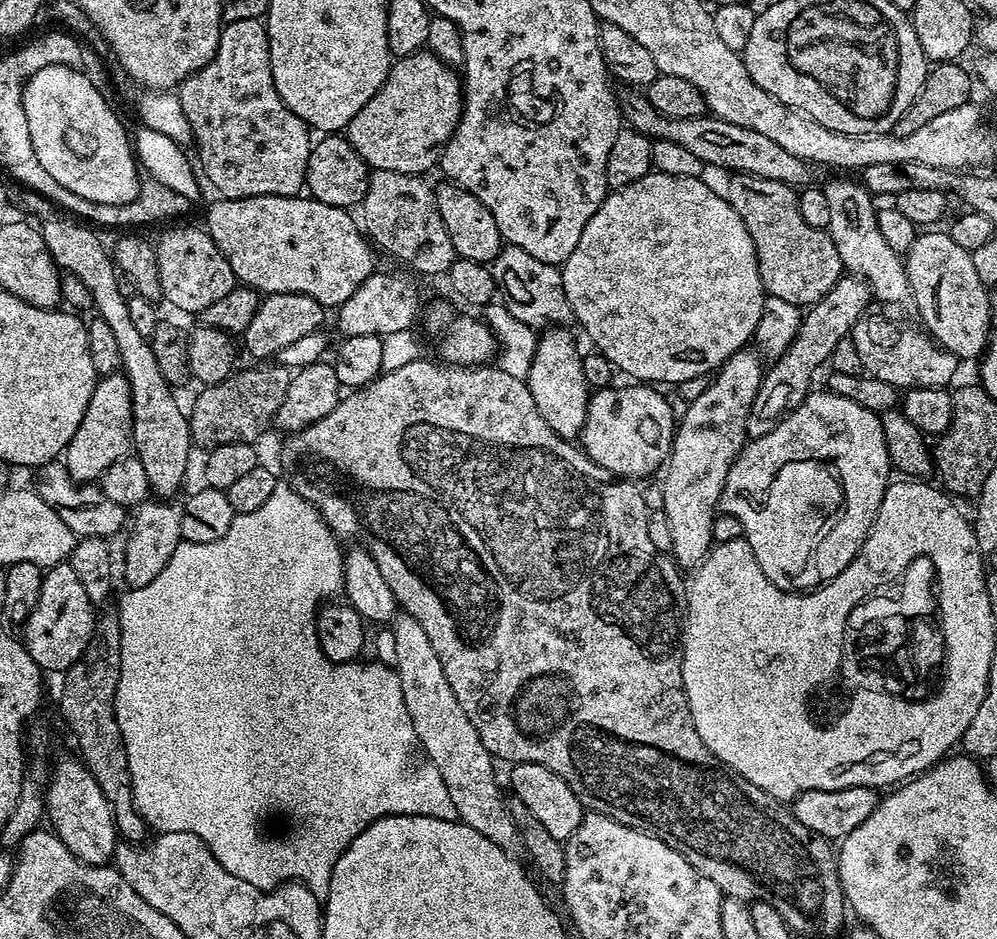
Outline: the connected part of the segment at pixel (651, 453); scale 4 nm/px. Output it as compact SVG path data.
M628 382L625 388L616 387L598 388L589 395L584 429L580 432L578 440L584 455L597 466L606 469L617 478L640 482L643 476L652 476L656 471L657 475L665 467L672 452L672 439L676 437L678 416L677 413L676 416L672 413L671 402L660 393L663 391L647 383Z

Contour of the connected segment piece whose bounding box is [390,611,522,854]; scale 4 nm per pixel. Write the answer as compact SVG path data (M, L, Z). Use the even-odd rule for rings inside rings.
M401 611L392 621L390 631L392 640L396 643L394 667L402 682L402 698L406 702L406 710L416 731L419 747L424 747L424 752L428 755L425 757L438 770L442 782L446 782L446 790L450 790L457 817L478 830L478 834L502 846L502 850L519 853L522 841L508 814L505 793L500 793L500 784L492 769L494 757L488 753L486 746L482 746L478 730L470 726L466 710L458 706L458 698L454 698L454 690L450 682L446 682L442 662L438 662L438 654L434 654L434 646L430 646L426 630L418 626L409 612Z

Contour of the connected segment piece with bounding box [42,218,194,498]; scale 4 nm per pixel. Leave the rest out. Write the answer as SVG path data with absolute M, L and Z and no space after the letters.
M72 218L64 219L68 220L48 220L42 224L44 241L57 268L69 276L82 278L82 286L86 286L92 295L91 307L100 311L97 312L99 319L109 323L114 338L118 338L120 368L132 387L131 447L146 470L149 489L160 498L175 497L172 495L183 486L184 475L188 472L188 455L194 451L185 409L180 409L172 393L175 391L164 379L160 361L152 350L149 337L138 334L130 319L127 299L118 290L121 277L109 251L100 245L99 238L91 232L93 229L87 223Z

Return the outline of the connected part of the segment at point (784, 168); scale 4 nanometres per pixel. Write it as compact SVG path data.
M647 95L623 97L622 116L627 127L637 128L642 134L655 140L676 142L690 150L700 158L705 166L712 164L716 168L729 168L729 173L761 176L771 180L781 180L793 186L804 186L809 183L809 165L794 154L782 150L778 142L766 138L766 134L758 134L758 130L746 130L742 126L734 126L734 122L719 120L717 116L703 114L696 117L667 117L651 105Z

